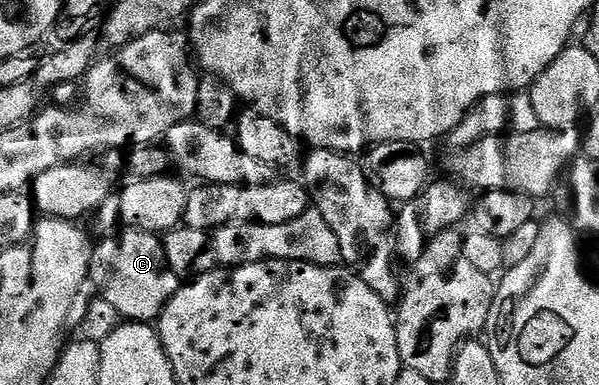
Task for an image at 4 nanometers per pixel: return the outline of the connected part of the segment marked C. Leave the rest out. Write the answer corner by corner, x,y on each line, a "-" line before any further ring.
123,229
120,230
120,232
119,239
107,239
104,243
96,242
94,244
91,253
91,283
97,288
98,294
99,291
103,294
104,301
120,315
120,320
130,321
133,323
151,323
152,321
158,320
160,313
163,312
168,301
179,292
181,280
173,273
173,269
169,269
169,265
165,261
165,249
163,248
163,241
160,236
150,235
148,231
132,231
130,229

